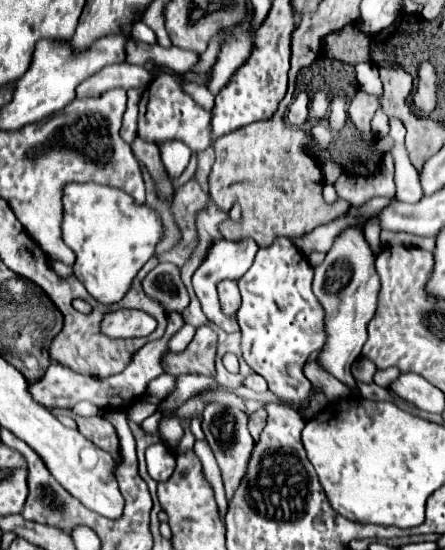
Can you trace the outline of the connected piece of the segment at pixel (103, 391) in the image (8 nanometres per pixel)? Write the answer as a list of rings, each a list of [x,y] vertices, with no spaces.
[[[171,312],[167,316],[167,332],[163,334],[161,340],[155,340],[155,342],[149,342],[145,344],[135,356],[133,360],[129,362],[129,366],[121,372],[121,374],[115,374],[115,376],[109,376],[109,378],[93,378],[93,376],[83,376],[83,374],[77,374],[73,372],[71,368],[65,368],[57,362],[53,362],[49,366],[49,370],[33,384],[29,384],[29,394],[33,396],[33,400],[39,400],[45,408],[53,408],[53,406],[59,406],[59,408],[73,408],[77,402],[81,400],[87,400],[95,406],[99,406],[101,410],[109,410],[109,408],[127,408],[127,398],[139,398],[145,394],[147,386],[151,380],[155,380],[157,376],[163,374],[163,356],[169,352],[169,340],[183,328],[185,320],[181,314],[177,312]]]

